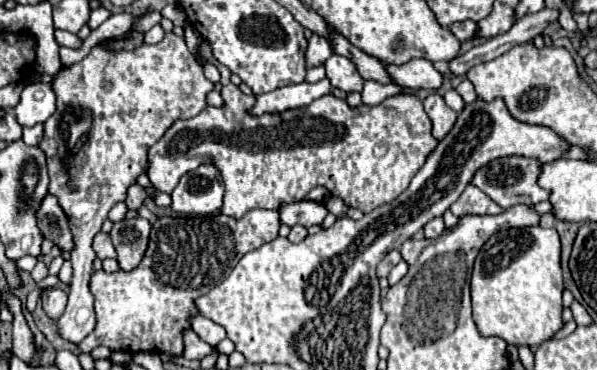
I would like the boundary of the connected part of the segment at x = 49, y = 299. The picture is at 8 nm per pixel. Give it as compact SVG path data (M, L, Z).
M56 288L42 290L40 298L42 298L44 312L46 312L46 314L48 314L52 320L58 320L58 318L64 314L66 300L68 300L68 294L66 294L64 290L56 290Z

